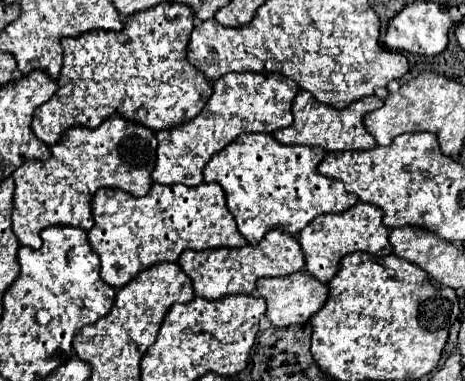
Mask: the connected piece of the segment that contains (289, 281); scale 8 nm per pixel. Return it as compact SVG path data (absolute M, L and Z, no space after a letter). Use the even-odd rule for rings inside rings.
M307 270L283 276L283 278L261 278L257 282L257 296L261 296L267 302L265 316L271 320L275 328L293 326L293 324L305 324L327 300L327 286L319 284Z

